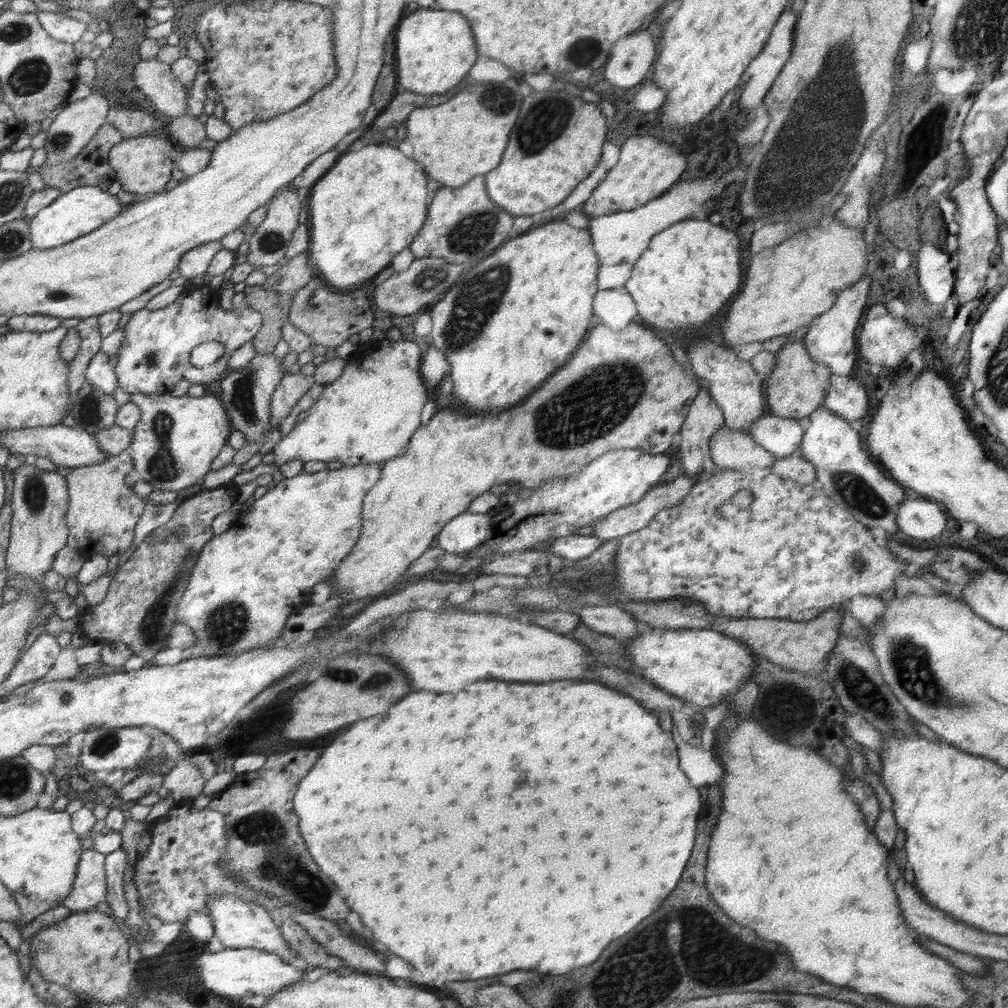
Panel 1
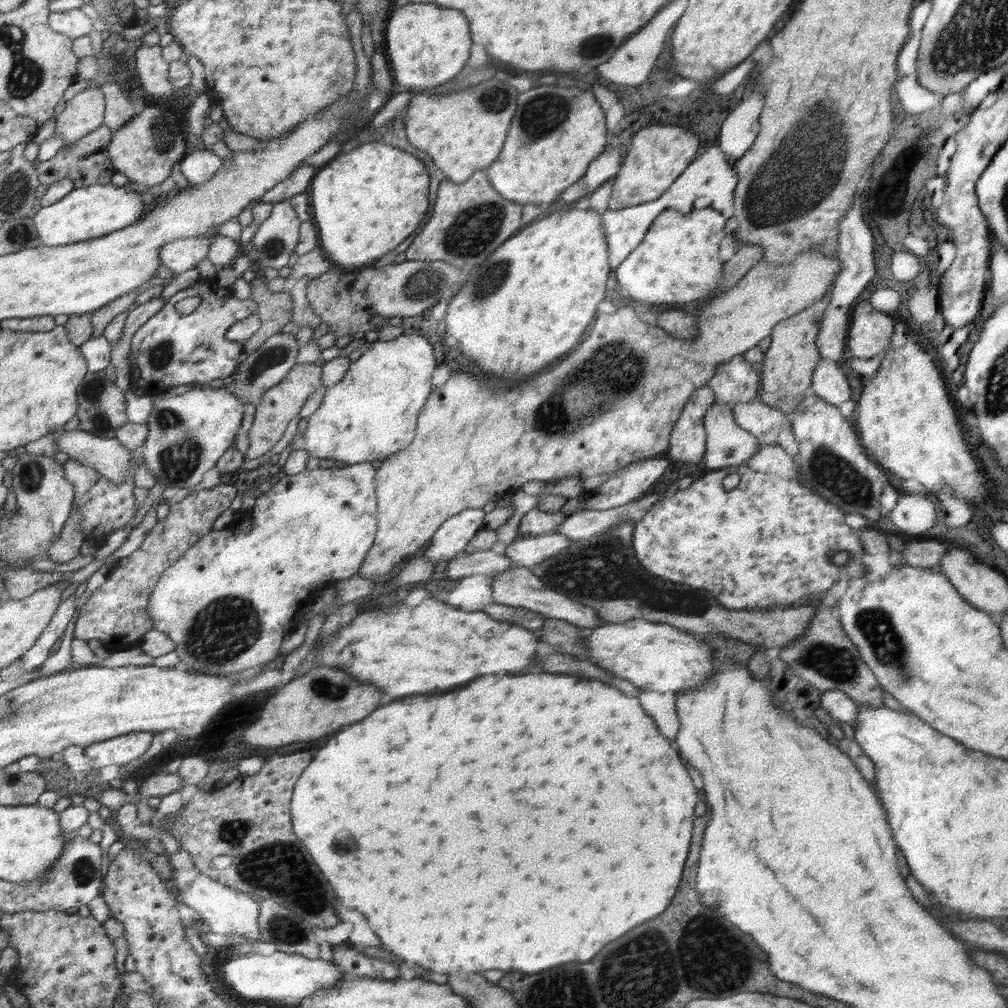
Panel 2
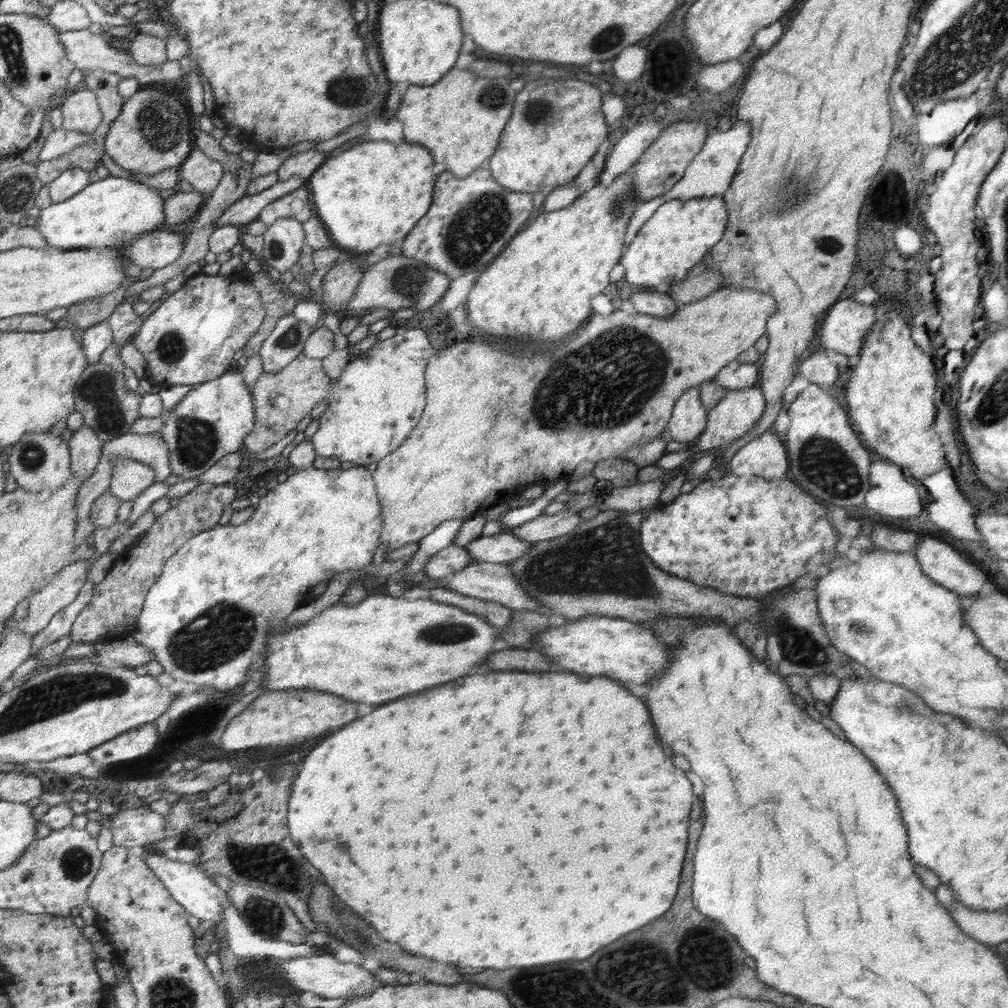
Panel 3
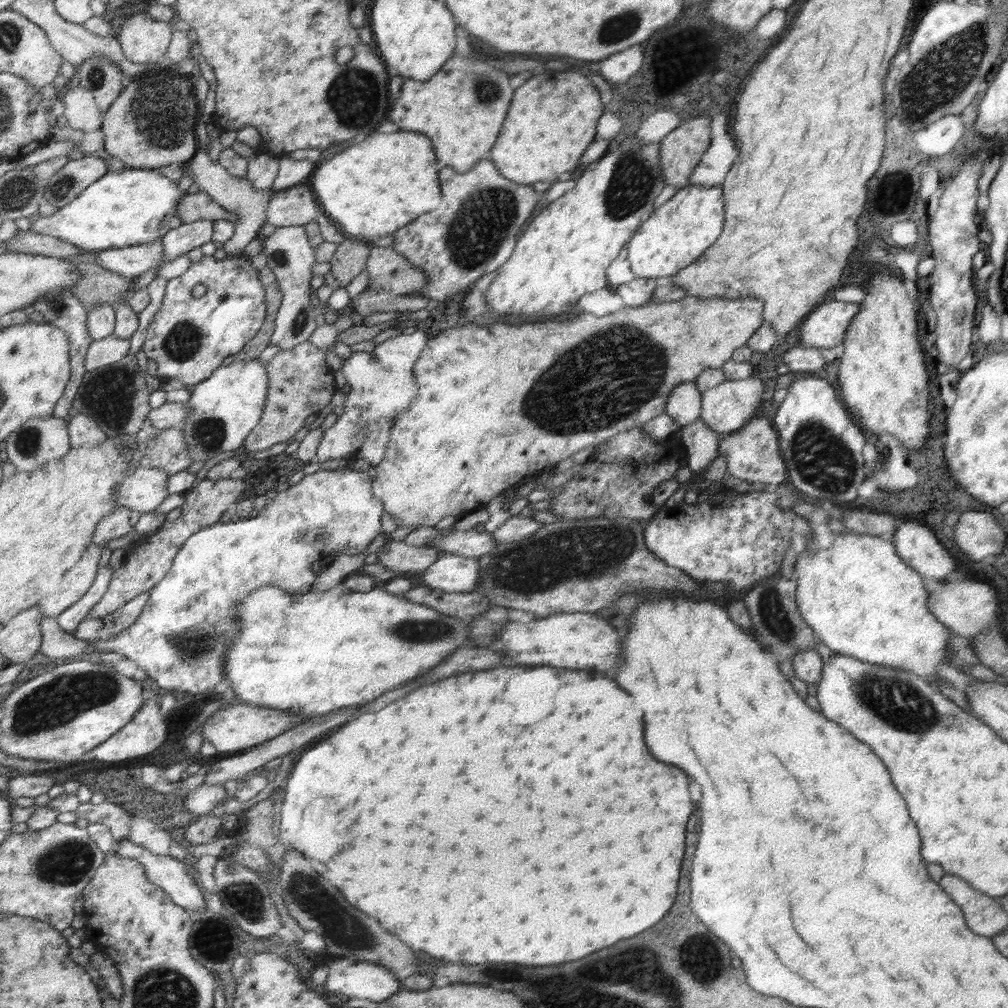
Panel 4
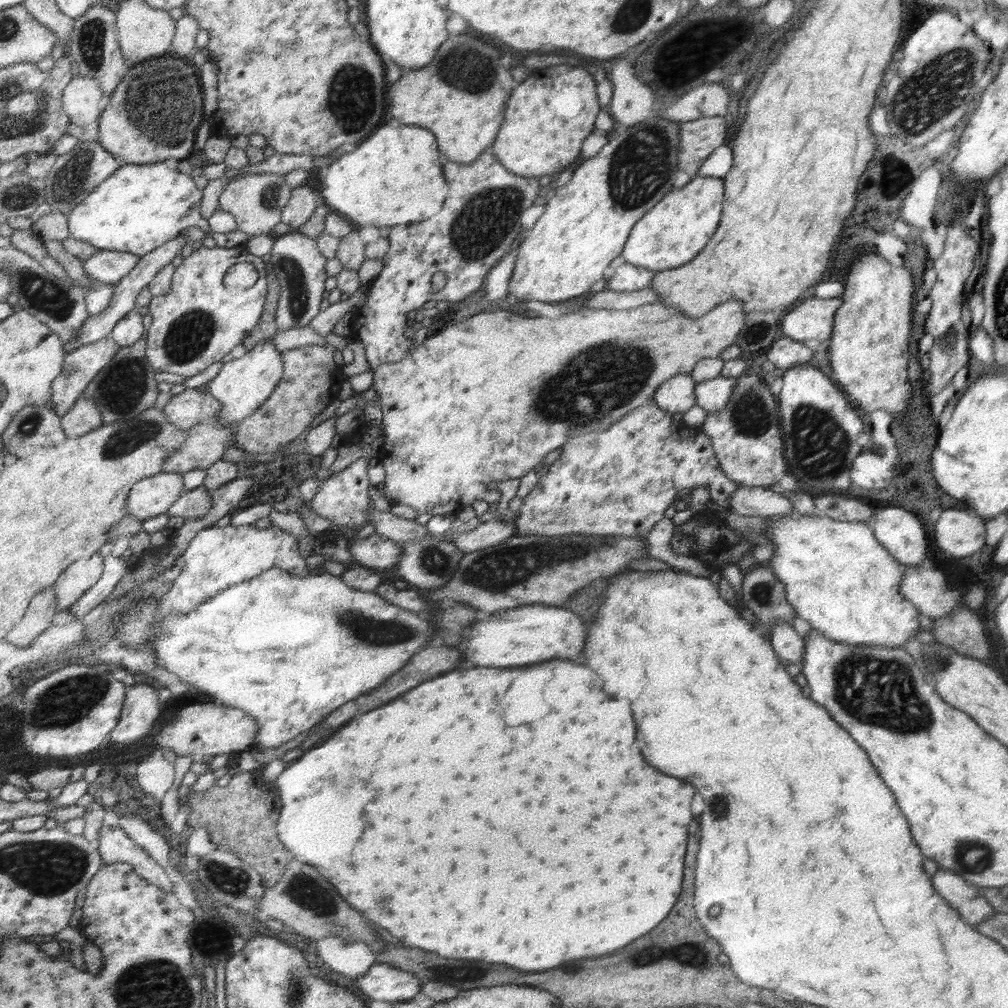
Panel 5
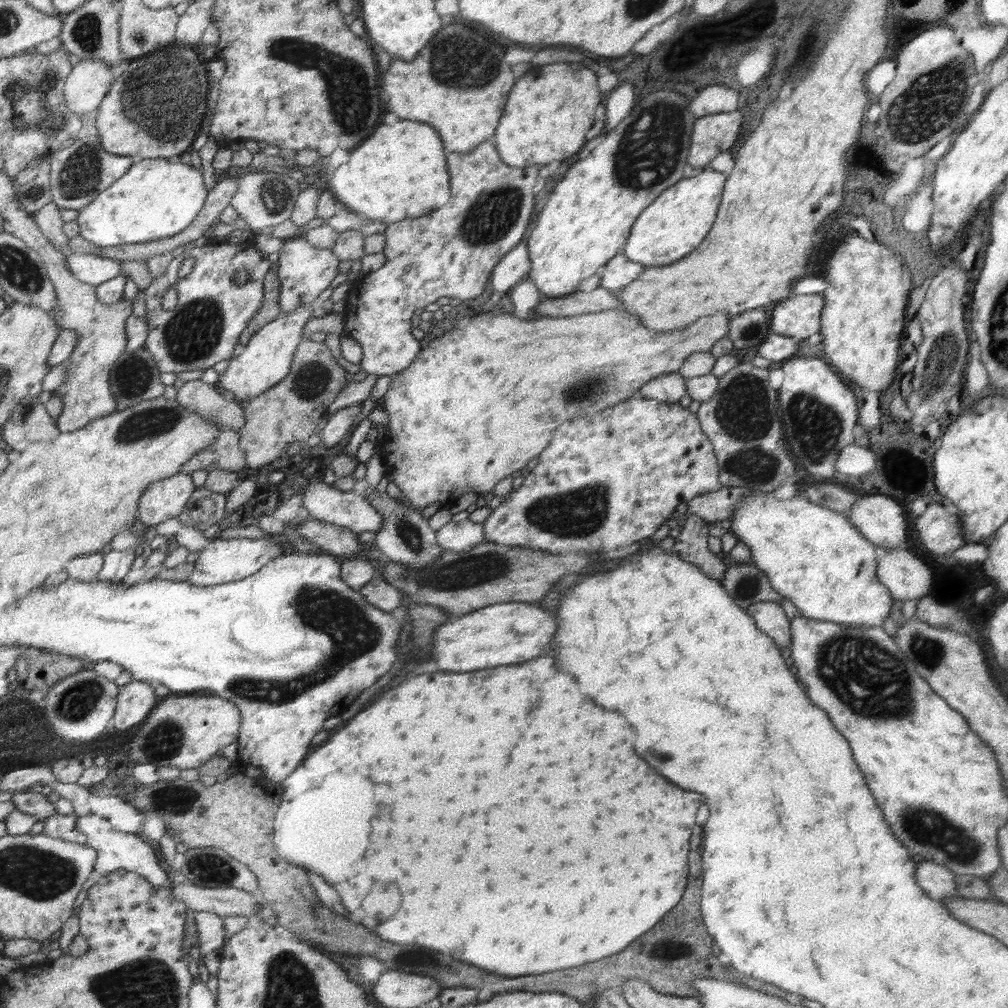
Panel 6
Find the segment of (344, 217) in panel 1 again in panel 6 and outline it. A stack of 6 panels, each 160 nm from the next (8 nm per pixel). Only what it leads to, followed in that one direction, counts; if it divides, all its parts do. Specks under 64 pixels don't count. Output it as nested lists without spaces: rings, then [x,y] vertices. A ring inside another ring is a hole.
[[[400,120],[396,124],[382,124],[364,146],[350,154],[350,160],[329,173],[329,190],[335,194],[343,209],[362,213],[371,221],[387,223],[404,220],[408,216],[424,216],[438,210],[450,198],[450,176],[446,168],[446,147],[439,131],[422,122]]]

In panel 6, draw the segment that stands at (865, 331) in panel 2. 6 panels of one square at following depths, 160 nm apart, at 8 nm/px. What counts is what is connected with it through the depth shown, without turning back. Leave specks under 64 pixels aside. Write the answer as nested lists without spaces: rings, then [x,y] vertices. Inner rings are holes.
[[[803,294],[786,297],[771,305],[771,332],[804,340],[821,330],[822,294]]]

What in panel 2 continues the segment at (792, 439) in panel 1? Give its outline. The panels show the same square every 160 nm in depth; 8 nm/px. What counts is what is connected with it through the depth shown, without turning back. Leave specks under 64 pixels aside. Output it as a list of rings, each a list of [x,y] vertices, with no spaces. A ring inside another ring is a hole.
[[[756,399],[735,404],[731,411],[735,423],[755,436],[758,442],[780,445],[778,437],[780,431],[786,429],[786,420],[789,418],[786,413]]]

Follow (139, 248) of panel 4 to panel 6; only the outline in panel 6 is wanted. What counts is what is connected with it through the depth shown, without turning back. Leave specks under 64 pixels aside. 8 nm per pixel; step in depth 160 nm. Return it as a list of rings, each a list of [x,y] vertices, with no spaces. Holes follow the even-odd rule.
[[[74,253],[67,257],[67,264],[71,273],[79,278],[80,282],[92,283],[97,287],[122,272],[122,261],[102,258],[92,253]]]

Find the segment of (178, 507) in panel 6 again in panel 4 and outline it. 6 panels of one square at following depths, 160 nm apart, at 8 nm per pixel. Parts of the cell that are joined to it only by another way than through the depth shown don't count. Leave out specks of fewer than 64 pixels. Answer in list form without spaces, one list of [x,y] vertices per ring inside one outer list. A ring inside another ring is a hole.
[[[147,464],[134,468],[134,473],[120,483],[117,492],[120,507],[139,510],[142,513],[153,512],[169,496],[166,471]]]

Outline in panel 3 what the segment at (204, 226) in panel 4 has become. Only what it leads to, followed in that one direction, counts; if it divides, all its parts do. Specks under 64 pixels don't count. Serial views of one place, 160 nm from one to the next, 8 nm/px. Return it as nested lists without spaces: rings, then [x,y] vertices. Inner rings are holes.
[[[291,176],[284,182],[276,182],[270,188],[253,195],[244,195],[240,200],[231,204],[215,220],[215,228],[222,228],[226,225],[237,225],[239,227],[257,220],[259,212],[271,202],[282,198],[285,194],[300,188],[305,184],[306,178]]]

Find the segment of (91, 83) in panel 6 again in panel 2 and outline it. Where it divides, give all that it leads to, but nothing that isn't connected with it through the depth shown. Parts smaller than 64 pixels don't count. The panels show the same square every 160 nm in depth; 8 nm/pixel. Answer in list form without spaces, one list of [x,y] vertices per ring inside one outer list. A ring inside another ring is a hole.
[[[92,86],[65,102],[64,111],[56,118],[56,134],[64,137],[64,147],[74,144],[88,133],[103,128],[104,93]]]

